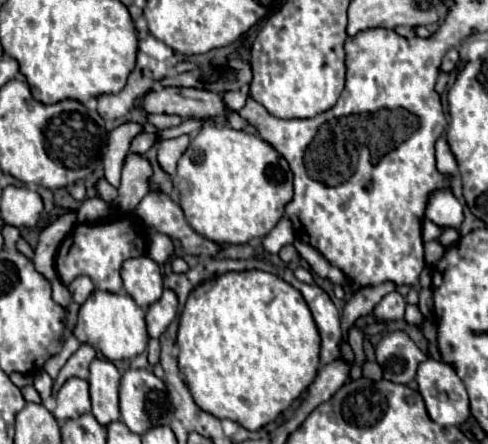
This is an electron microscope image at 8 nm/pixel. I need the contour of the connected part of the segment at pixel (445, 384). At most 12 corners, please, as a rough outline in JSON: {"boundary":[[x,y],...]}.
{"boundary":[[428,358],[416,382],[430,418],[458,426],[470,416],[450,364]]}

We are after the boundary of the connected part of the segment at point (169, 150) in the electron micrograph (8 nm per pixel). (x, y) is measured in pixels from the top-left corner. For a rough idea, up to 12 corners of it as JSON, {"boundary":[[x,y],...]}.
{"boundary":[[188,136],[162,140],[158,144],[158,162],[170,176],[176,174]]}

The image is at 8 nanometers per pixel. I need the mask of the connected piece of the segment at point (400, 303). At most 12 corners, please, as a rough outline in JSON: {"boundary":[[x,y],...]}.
{"boundary":[[390,292],[374,308],[376,322],[402,320],[404,300]]}

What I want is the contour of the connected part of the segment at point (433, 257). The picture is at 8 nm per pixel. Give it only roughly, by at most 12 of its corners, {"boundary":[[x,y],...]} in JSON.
{"boundary":[[438,240],[424,244],[424,258],[434,266],[446,248]]}

